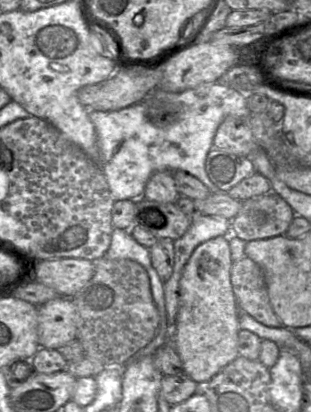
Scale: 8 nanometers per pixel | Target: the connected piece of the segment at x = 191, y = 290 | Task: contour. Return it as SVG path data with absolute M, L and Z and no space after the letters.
M218 236L195 248L179 282L179 308L174 331L171 333L172 346L182 361L184 373L198 384L209 381L222 368L239 357L239 308L231 284L232 264L228 236Z

